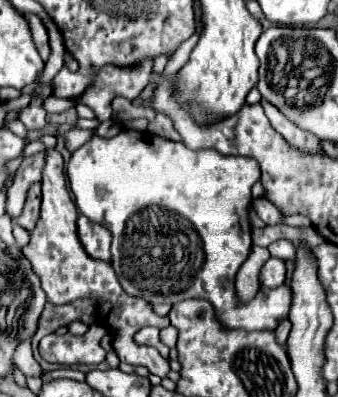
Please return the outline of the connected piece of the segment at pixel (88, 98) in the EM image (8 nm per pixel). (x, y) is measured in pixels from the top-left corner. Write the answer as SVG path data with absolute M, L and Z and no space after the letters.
M144 64L140 72L124 72L124 68L100 70L100 76L96 76L96 82L92 84L92 88L86 88L86 92L80 98L80 102L90 106L96 112L96 118L102 122L96 130L96 135L112 138L122 131L120 124L119 129L111 128L113 126L111 102L116 96L124 96L126 100L134 102L140 96L140 92L148 86L150 70L152 70L152 64Z

